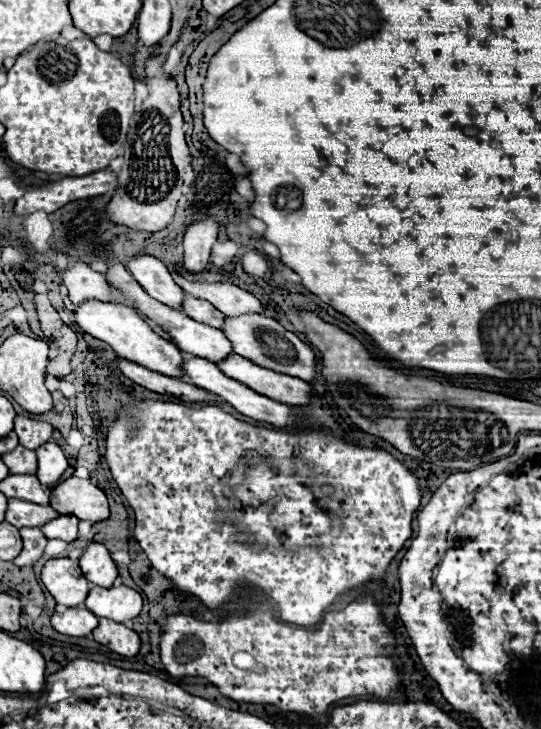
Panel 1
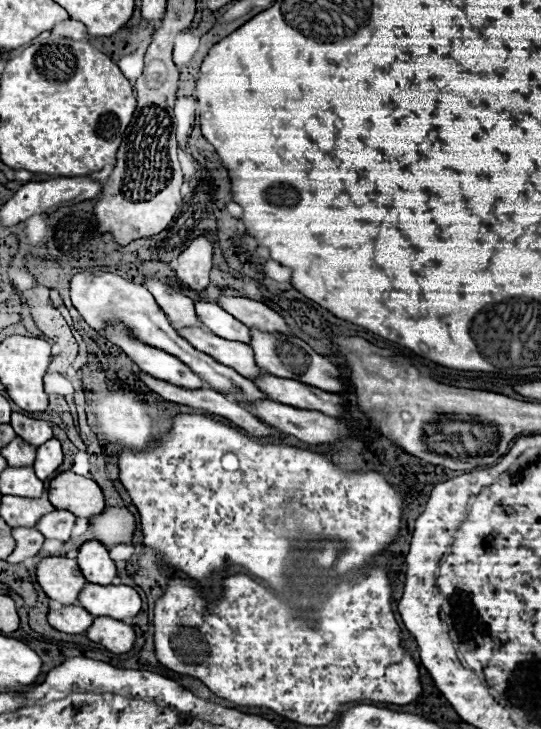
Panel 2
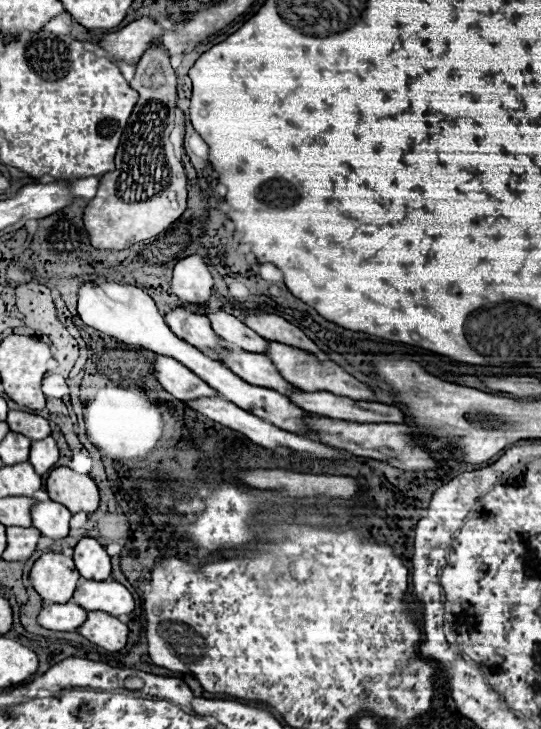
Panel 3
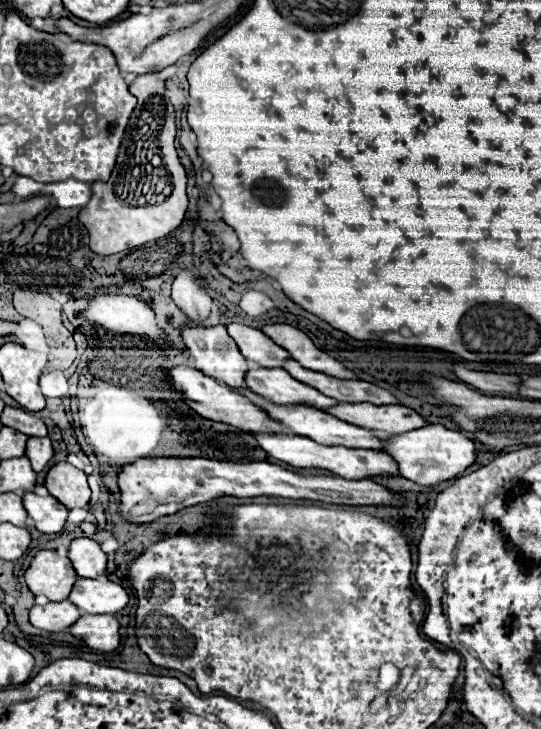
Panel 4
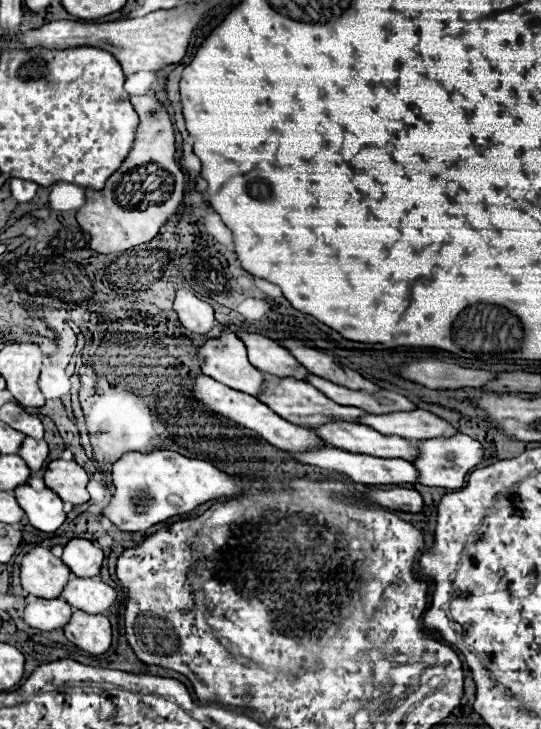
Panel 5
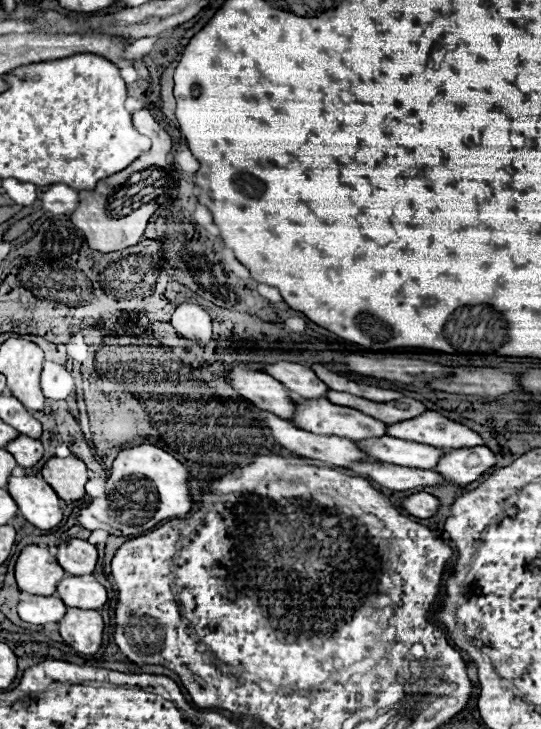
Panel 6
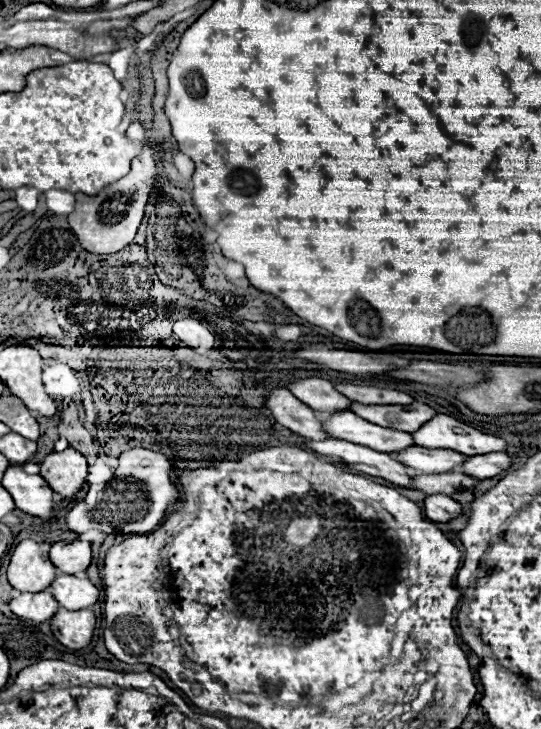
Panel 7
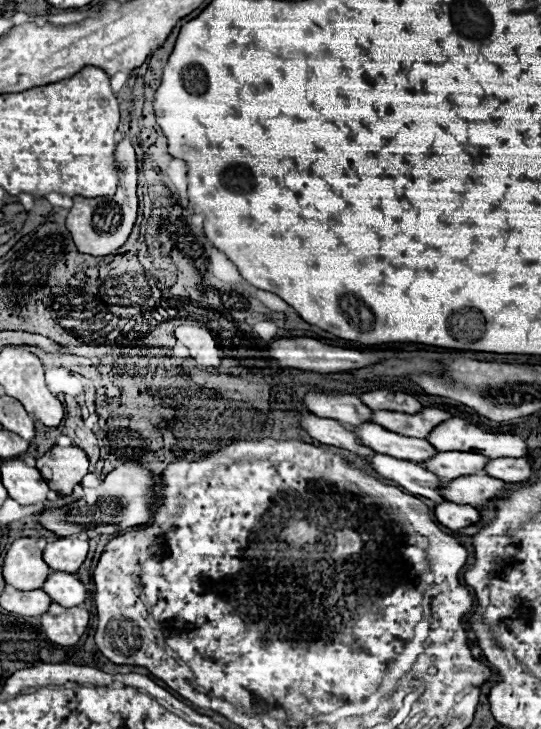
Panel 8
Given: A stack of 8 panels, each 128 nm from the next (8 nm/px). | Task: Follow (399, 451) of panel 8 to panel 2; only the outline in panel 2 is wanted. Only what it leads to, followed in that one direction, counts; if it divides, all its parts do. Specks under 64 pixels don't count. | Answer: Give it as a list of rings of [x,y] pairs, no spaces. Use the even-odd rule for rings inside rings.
[[[180,328],[178,334],[188,340],[196,350],[212,356],[216,362],[234,368],[246,378],[252,378],[260,374],[262,370],[256,366],[252,358],[252,348],[248,344],[224,340],[220,336],[214,336],[212,332],[206,332],[204,328]]]

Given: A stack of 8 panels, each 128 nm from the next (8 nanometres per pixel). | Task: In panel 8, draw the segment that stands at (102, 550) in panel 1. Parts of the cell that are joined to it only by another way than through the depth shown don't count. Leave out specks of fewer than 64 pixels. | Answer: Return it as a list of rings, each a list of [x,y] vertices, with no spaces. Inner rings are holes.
[[[60,538],[44,548],[44,562],[56,572],[78,572],[88,554],[88,542],[80,538]]]

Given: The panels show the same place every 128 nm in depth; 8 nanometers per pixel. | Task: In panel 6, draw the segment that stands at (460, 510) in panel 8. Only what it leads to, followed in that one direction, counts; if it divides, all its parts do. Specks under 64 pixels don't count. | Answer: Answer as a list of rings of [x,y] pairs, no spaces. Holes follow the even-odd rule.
[[[418,492],[418,494],[406,496],[400,502],[400,508],[404,508],[408,514],[412,514],[416,518],[430,518],[438,510],[438,500],[426,492]]]

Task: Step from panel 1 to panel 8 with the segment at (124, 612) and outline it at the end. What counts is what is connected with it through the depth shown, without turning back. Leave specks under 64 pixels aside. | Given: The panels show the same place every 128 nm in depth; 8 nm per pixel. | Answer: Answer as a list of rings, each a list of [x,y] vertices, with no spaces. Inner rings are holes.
[[[52,572],[44,582],[42,590],[60,606],[80,606],[88,598],[86,586],[78,580],[76,574]]]

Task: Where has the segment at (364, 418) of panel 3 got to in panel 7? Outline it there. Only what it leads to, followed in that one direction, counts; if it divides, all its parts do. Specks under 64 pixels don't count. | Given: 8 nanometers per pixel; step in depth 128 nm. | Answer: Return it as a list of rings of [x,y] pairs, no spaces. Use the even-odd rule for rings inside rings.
[[[436,414],[432,420],[422,424],[418,432],[410,432],[414,444],[424,448],[446,448],[454,450],[466,456],[476,454],[488,454],[488,452],[500,452],[506,450],[506,442],[496,436],[488,436],[478,432],[472,426],[466,426],[464,422],[454,420],[446,414]]]

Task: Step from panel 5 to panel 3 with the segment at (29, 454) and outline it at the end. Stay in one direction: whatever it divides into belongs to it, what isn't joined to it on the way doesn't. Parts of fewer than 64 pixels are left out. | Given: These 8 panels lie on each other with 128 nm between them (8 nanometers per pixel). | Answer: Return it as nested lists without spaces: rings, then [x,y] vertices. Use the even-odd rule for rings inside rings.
[[[48,436],[44,440],[36,440],[30,448],[28,462],[34,466],[36,474],[40,474],[40,476],[48,474],[54,468],[54,464],[58,462],[58,446],[56,446],[54,438]]]

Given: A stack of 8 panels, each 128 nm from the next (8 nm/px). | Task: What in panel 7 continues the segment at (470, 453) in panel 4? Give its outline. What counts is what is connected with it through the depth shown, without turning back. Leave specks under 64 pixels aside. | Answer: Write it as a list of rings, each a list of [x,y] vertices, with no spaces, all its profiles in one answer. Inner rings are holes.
[[[490,452],[490,454],[468,456],[468,460],[458,468],[458,472],[464,472],[466,476],[476,476],[478,480],[486,480],[508,470],[510,464],[512,460],[506,452]]]

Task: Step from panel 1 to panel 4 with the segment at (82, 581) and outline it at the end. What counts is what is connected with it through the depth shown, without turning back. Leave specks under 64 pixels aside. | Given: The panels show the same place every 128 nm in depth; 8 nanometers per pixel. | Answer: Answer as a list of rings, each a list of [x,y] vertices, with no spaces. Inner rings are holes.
[[[40,550],[24,578],[36,596],[44,594],[52,602],[62,602],[76,582],[76,572],[68,558],[62,558],[52,550]]]

